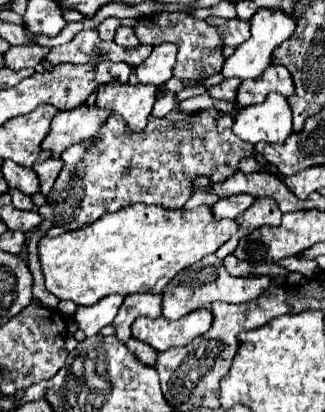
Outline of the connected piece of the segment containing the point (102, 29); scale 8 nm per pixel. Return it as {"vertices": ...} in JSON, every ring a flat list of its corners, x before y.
{"vertices":[[113,17,105,19,105,21,97,27,99,37,103,37,103,41,111,41,111,39,115,37,115,31,119,29,119,25,121,25,121,21,119,21,119,19,113,19]]}

